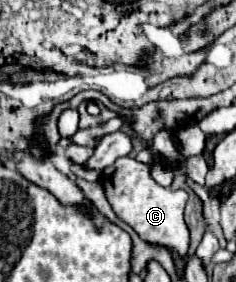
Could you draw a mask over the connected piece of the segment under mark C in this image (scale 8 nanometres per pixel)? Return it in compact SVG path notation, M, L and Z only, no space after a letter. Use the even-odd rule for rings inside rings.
M123 156L117 158L113 168L103 170L101 174L101 184L105 188L105 194L115 210L115 214L127 222L139 236L141 240L149 244L159 244L171 250L177 250L179 254L185 254L189 248L189 230L187 224L183 222L183 208L187 202L187 192L185 190L171 190L159 186L151 178L151 168L147 164L137 162L135 158Z

